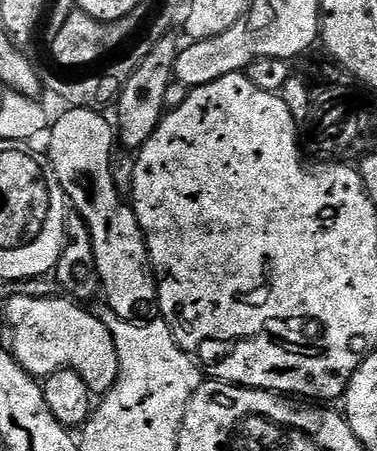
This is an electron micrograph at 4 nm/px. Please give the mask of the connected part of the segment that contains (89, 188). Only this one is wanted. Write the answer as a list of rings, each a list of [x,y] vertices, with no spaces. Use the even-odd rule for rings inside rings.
[[[83,105],[73,106],[60,120],[51,124],[53,137],[47,153],[52,160],[52,168],[64,190],[63,198],[73,203],[74,211],[85,219],[93,241],[93,253],[96,258],[96,274],[100,276],[103,298],[108,298],[107,310],[114,312],[131,323],[144,321],[158,303],[156,273],[152,261],[148,258],[148,243],[144,240],[144,230],[140,228],[138,217],[133,213],[125,196],[116,188],[114,181],[114,154],[112,146],[117,146],[118,139],[114,127],[103,119],[99,110]]]

